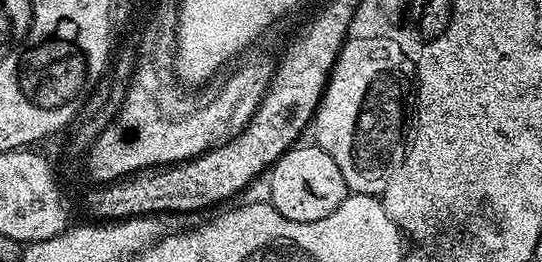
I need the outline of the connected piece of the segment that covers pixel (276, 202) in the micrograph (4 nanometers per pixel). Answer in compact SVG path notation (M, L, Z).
M294 146L286 154L282 154L282 158L278 158L276 164L272 165L266 176L269 196L267 199L272 207L278 210L278 214L282 214L282 218L290 218L290 222L318 222L318 218L326 218L326 214L334 214L334 210L338 210L345 196L349 195L349 190L342 178L342 170L338 170L338 162L334 162L334 158L326 154L326 150L318 146L300 147Z

